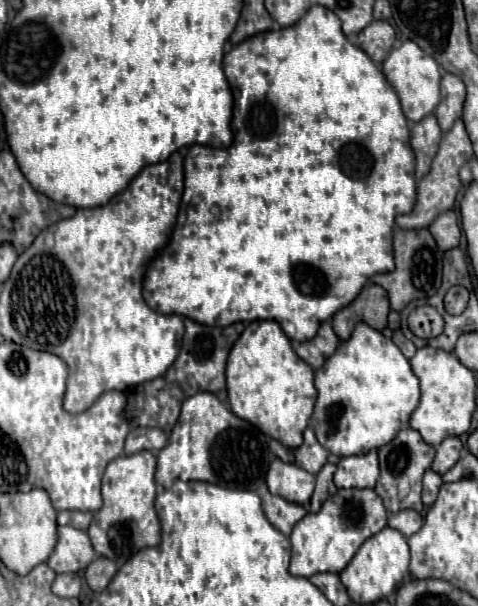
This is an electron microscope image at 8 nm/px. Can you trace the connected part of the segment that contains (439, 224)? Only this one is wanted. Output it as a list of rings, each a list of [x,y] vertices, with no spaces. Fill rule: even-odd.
[[[445,211],[441,213],[431,225],[429,225],[439,249],[447,251],[447,249],[453,249],[459,245],[459,237],[461,237],[461,231],[459,231],[459,225],[457,225],[457,217],[453,211]]]

